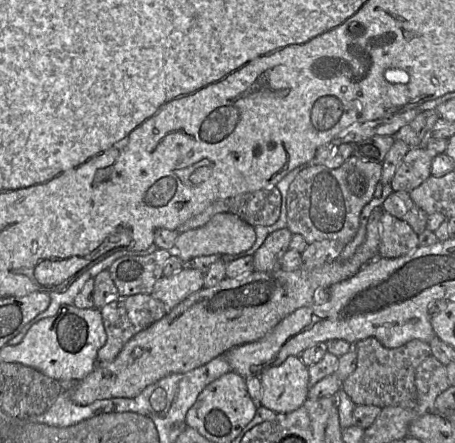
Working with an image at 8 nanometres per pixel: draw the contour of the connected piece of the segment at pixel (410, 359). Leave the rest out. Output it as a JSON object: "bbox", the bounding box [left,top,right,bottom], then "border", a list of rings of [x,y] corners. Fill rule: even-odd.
{"bbox":[342,337,432,407],"border":[[[369,337],[353,344],[353,347],[357,352],[356,369],[343,381],[342,390],[356,405],[416,407],[415,374],[418,366],[432,355],[428,343],[414,339],[398,348],[387,348],[376,338]]]}

